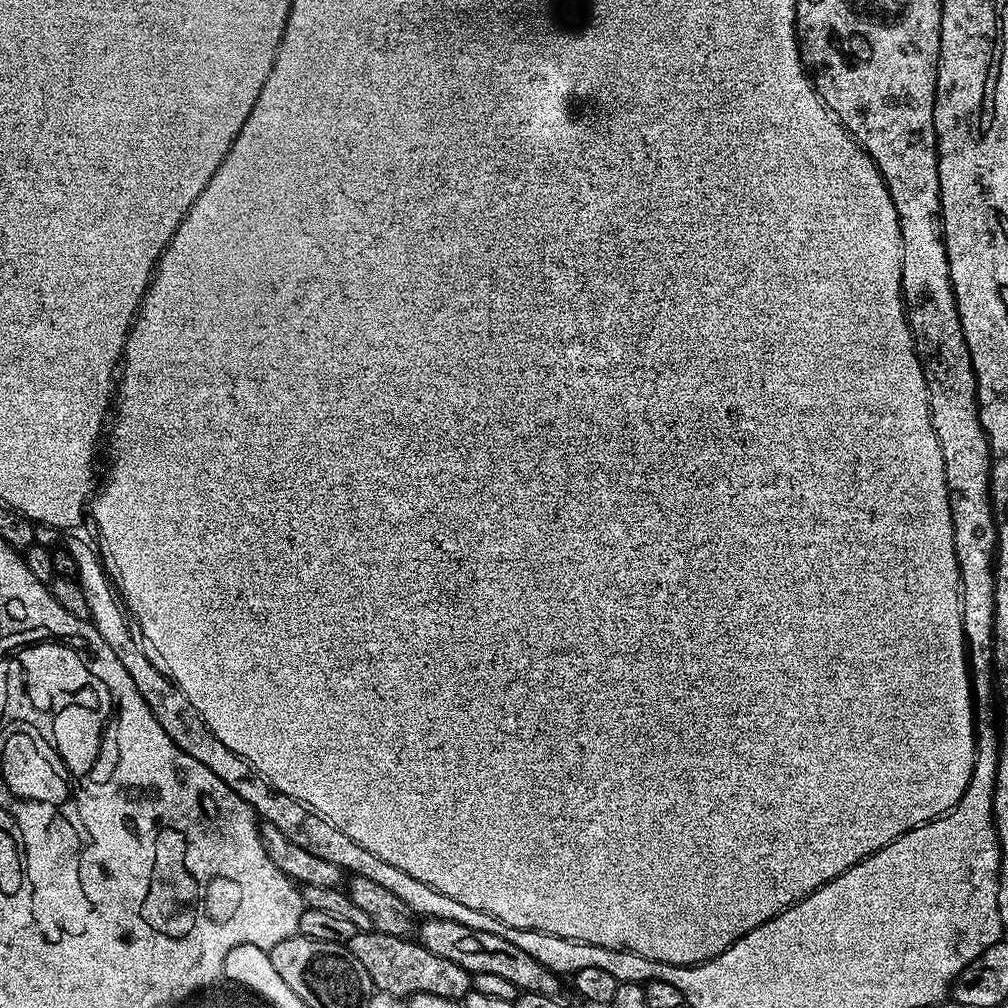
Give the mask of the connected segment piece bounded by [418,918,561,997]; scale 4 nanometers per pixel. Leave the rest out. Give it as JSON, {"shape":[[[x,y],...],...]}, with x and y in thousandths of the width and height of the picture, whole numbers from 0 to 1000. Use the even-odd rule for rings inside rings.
{"shape":[[[425,911],[416,918],[415,933],[423,942],[427,942],[427,946],[435,946],[435,950],[442,950],[445,954],[454,954],[454,958],[466,966],[494,966],[508,974],[516,984],[533,984],[550,989],[557,987],[557,969],[553,965],[526,950],[522,942],[502,935],[502,931],[494,931],[494,927],[482,927],[482,923],[470,923],[470,919],[458,919],[458,915],[442,911]]]}

